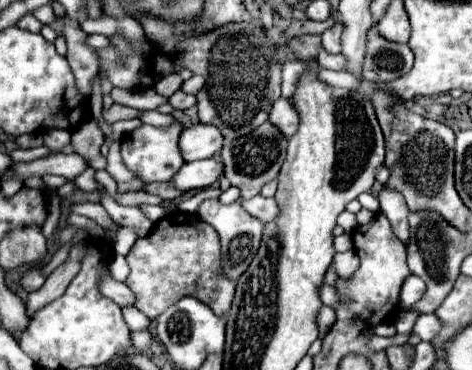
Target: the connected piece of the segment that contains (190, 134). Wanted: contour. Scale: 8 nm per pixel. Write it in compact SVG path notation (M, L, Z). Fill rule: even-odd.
M195 124L185 128L179 138L179 152L185 162L211 158L215 152L221 150L223 136L211 124Z

